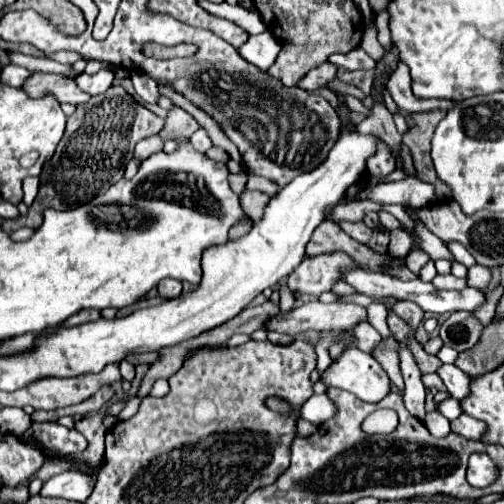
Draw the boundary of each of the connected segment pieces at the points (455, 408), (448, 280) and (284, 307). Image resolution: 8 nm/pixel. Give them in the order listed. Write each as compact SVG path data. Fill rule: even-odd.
M447 397L445 401L441 401L441 403L437 405L437 409L439 409L439 413L443 413L449 421L453 421L453 419L457 419L457 417L461 415L459 401L457 401L457 399L453 399L453 397Z
M437 275L435 279L433 279L433 285L437 287L437 289L463 289L463 287L467 287L467 281L465 279L457 279L455 275Z
M281 281L281 285L279 285L279 293L281 293L281 311L289 311L295 305L295 297L287 289L285 281Z

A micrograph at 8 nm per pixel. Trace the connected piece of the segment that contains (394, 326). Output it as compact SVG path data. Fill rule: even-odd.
M391 313L391 315L387 317L387 323L389 323L389 329L395 333L395 337L397 337L401 343L405 341L407 335L415 335L415 331L409 329L409 327L407 327L395 313Z

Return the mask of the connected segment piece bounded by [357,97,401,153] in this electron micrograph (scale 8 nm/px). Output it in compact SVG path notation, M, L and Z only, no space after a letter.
M379 97L379 103L375 103L371 107L371 115L357 125L357 131L361 135L379 135L397 153L397 147L401 143L401 135L393 123L393 115L387 111L381 97Z

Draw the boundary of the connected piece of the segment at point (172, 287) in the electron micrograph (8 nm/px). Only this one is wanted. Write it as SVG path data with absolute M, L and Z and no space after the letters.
M163 279L159 285L157 285L157 291L161 297L179 297L181 295L181 281L177 279Z

